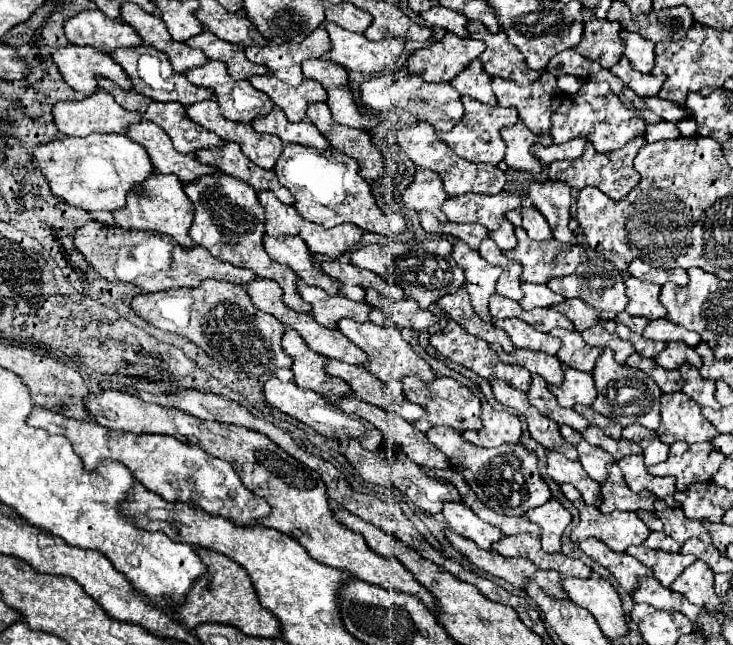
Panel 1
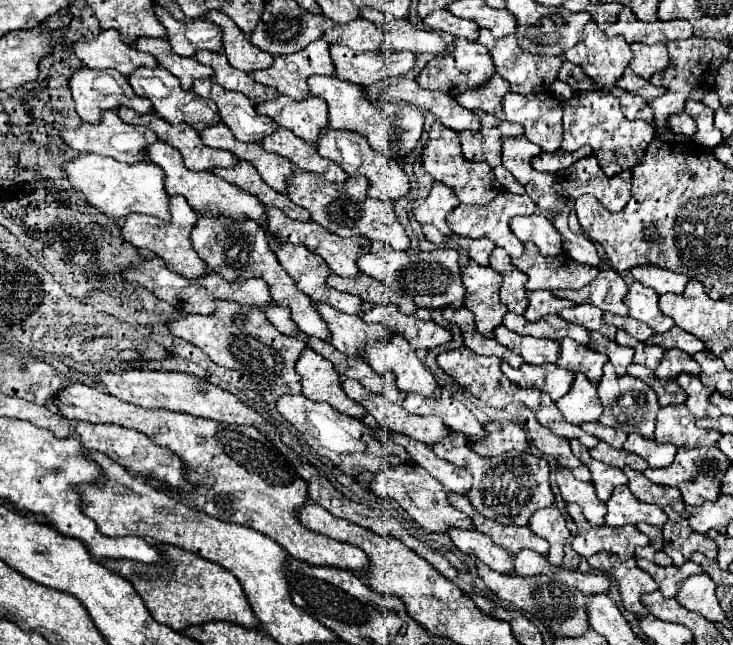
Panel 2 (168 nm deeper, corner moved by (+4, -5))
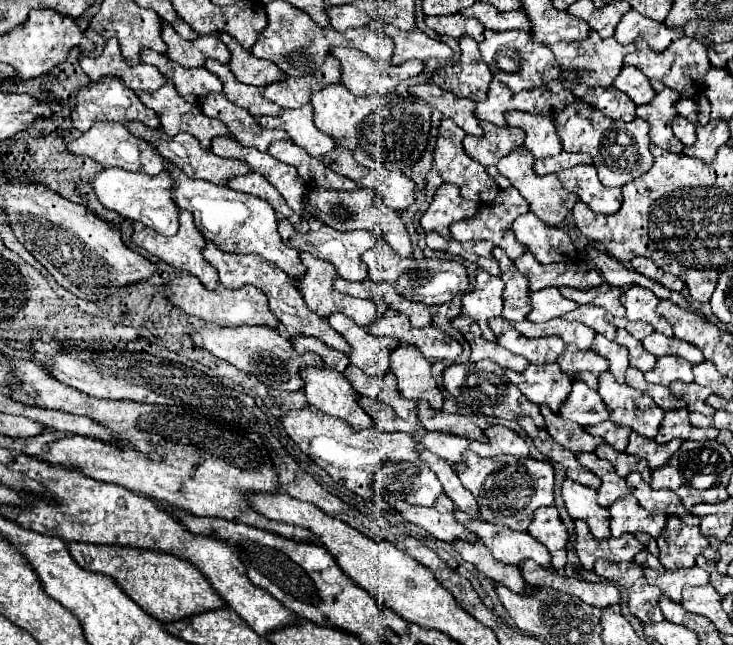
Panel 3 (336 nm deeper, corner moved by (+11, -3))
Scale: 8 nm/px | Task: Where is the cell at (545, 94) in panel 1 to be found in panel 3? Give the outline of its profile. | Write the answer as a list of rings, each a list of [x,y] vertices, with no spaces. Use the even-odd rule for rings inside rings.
[[[508,112],[508,126],[516,126],[526,132],[524,146],[536,158],[548,158],[562,152],[562,144],[552,118],[532,116],[528,112]]]

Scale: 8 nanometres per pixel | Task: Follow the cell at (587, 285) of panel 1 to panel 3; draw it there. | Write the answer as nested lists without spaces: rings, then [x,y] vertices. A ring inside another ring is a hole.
[[[602,284],[600,288],[590,288],[588,292],[580,292],[580,290],[572,290],[572,288],[560,288],[560,294],[568,300],[578,302],[578,304],[602,306],[608,312],[612,312],[614,316],[626,314],[626,310],[622,308],[622,302],[620,302],[620,290],[616,286],[610,286],[610,284]]]

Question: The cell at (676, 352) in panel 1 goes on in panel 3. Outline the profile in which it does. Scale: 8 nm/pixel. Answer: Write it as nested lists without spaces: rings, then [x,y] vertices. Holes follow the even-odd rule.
[[[662,356],[656,362],[656,368],[652,372],[646,372],[646,380],[650,384],[660,384],[660,386],[670,386],[672,382],[692,382],[692,364],[686,360],[680,360],[678,356]]]

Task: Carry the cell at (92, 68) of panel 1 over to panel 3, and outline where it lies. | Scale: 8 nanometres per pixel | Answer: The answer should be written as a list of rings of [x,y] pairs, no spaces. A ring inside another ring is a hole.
[[[104,78],[100,82],[92,82],[88,88],[82,88],[78,90],[76,94],[76,110],[72,112],[72,124],[76,130],[80,132],[86,132],[92,128],[94,122],[120,122],[120,124],[128,124],[128,122],[142,122],[146,124],[148,128],[160,128],[160,120],[158,116],[146,108],[140,98],[136,96],[136,92],[132,92],[130,88],[126,88],[120,78]]]

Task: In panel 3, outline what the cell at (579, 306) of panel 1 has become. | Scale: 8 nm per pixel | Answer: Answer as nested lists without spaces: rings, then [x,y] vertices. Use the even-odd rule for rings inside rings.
[[[594,304],[578,306],[576,310],[568,312],[564,318],[566,318],[566,320],[582,322],[582,324],[586,324],[588,328],[592,328],[594,332],[604,334],[608,340],[614,340],[614,338],[616,338],[616,326],[612,326],[612,324],[606,320],[606,310],[600,308],[600,306],[594,306]]]

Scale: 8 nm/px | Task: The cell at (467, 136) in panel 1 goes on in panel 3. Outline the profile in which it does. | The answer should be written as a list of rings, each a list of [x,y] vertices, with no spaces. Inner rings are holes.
[[[484,124],[484,136],[466,136],[464,150],[482,166],[496,166],[500,158],[522,146],[524,138],[524,130],[520,128],[498,128],[494,124]]]

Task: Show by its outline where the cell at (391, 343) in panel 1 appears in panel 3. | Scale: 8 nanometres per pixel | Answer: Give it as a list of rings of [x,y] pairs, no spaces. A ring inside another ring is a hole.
[[[400,346],[392,352],[392,372],[398,378],[398,390],[408,400],[426,400],[432,408],[442,410],[442,390],[432,378],[432,362],[416,346]]]

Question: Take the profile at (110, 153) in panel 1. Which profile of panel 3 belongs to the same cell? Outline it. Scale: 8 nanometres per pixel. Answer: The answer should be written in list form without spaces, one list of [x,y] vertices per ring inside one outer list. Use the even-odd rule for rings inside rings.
[[[106,168],[92,178],[92,188],[98,200],[120,216],[140,222],[162,236],[174,236],[178,232],[178,206],[172,198],[172,174],[166,170],[160,176],[144,176],[142,172],[128,172],[118,168]]]

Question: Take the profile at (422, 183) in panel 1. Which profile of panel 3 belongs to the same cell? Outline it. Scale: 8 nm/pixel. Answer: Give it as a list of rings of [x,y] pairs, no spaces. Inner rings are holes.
[[[444,182],[436,194],[434,200],[430,204],[430,208],[424,212],[424,216],[420,218],[422,228],[428,232],[438,232],[444,238],[452,238],[450,234],[450,224],[460,222],[460,220],[468,220],[472,218],[476,212],[480,210],[480,202],[472,202],[472,200],[464,200],[460,196],[460,190],[456,184],[448,184]]]

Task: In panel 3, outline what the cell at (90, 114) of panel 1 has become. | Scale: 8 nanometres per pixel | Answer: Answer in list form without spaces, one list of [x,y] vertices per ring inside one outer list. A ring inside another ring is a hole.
[[[96,122],[78,140],[68,144],[68,150],[72,150],[74,154],[84,154],[104,168],[122,168],[128,172],[144,172],[150,176],[156,176],[164,170],[164,160],[160,160],[160,156],[156,156],[156,152],[152,152],[152,148],[144,144],[144,140],[136,140],[126,126],[116,122]]]

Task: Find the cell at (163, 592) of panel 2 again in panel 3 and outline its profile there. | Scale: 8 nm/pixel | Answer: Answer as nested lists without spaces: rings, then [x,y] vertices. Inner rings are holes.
[[[70,542],[68,552],[80,568],[110,576],[124,594],[128,594],[144,612],[160,622],[174,622],[200,614],[204,610],[226,606],[224,600],[212,590],[210,582],[190,562],[180,560],[172,554],[128,546],[96,546],[84,542]]]

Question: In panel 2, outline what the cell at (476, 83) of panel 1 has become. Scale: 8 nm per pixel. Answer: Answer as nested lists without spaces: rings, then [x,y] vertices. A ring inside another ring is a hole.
[[[493,74],[483,86],[459,94],[455,96],[455,100],[467,110],[485,110],[489,114],[501,114],[501,98],[505,92],[509,92],[507,82],[499,78],[499,74]]]

